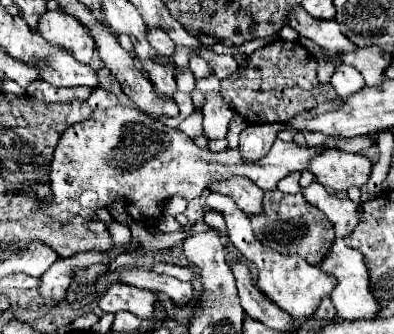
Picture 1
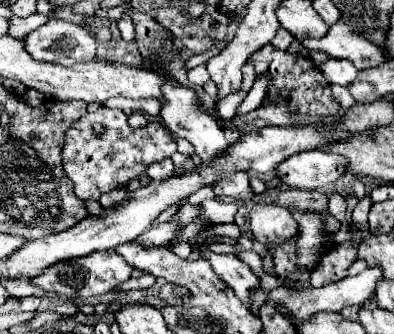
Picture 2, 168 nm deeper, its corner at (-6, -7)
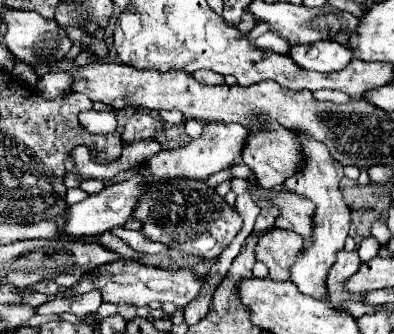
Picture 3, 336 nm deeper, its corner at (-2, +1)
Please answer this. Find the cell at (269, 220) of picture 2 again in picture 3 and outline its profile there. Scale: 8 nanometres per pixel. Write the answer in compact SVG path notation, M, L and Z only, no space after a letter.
M284 228L268 230L256 244L256 260L264 262L270 270L272 280L290 280L288 268L296 258L296 252L304 246L300 234Z

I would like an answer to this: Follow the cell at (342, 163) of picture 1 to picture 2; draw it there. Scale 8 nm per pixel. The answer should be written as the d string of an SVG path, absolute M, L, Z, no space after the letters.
M308 150L280 162L276 176L290 188L316 190L340 180L346 174L346 164L348 160L338 154Z

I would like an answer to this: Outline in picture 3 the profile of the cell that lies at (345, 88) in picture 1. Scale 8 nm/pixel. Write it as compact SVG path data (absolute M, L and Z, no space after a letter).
M318 40L316 44L294 46L290 50L290 56L298 66L314 72L336 72L338 68L348 66L348 62L352 60L350 50L332 40Z

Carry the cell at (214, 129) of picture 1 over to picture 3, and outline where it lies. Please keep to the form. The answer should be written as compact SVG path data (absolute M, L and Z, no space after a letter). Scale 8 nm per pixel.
M244 8L242 20L236 24L236 30L240 32L240 38L248 38L250 30L252 30L256 24L258 24L258 22L256 22L256 16L252 16L252 12L250 12L248 8Z

